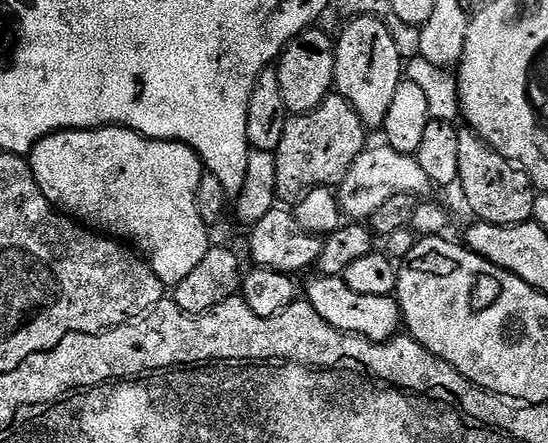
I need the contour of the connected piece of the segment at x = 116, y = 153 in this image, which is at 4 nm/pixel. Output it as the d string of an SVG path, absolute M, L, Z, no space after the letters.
M116 126L78 128L72 132L52 132L34 146L27 159L39 190L43 190L54 208L64 210L98 233L131 242L162 284L176 286L183 282L209 253L211 232L200 217L197 205L203 175L201 157L178 140L148 140L130 128Z

